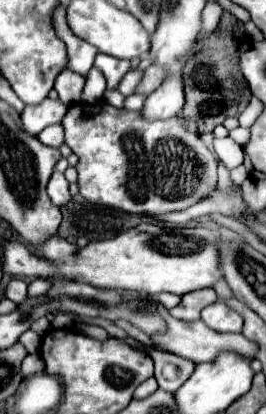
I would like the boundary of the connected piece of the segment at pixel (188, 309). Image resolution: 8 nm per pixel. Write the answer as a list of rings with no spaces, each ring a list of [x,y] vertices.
[[[213,289],[191,291],[181,297],[181,303],[177,307],[171,309],[171,315],[177,319],[183,319],[183,321],[195,321],[195,319],[199,319],[199,313],[203,311],[203,307],[207,307],[215,301],[217,301],[217,293]]]

